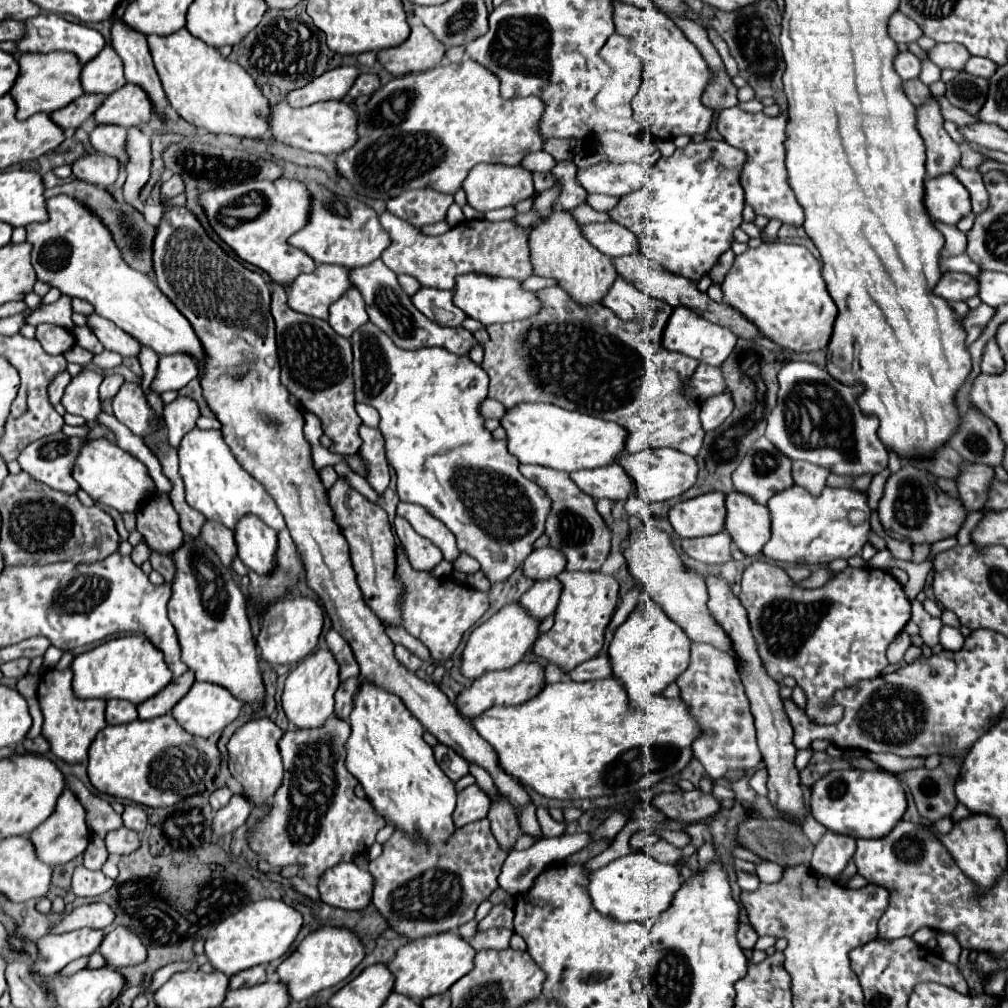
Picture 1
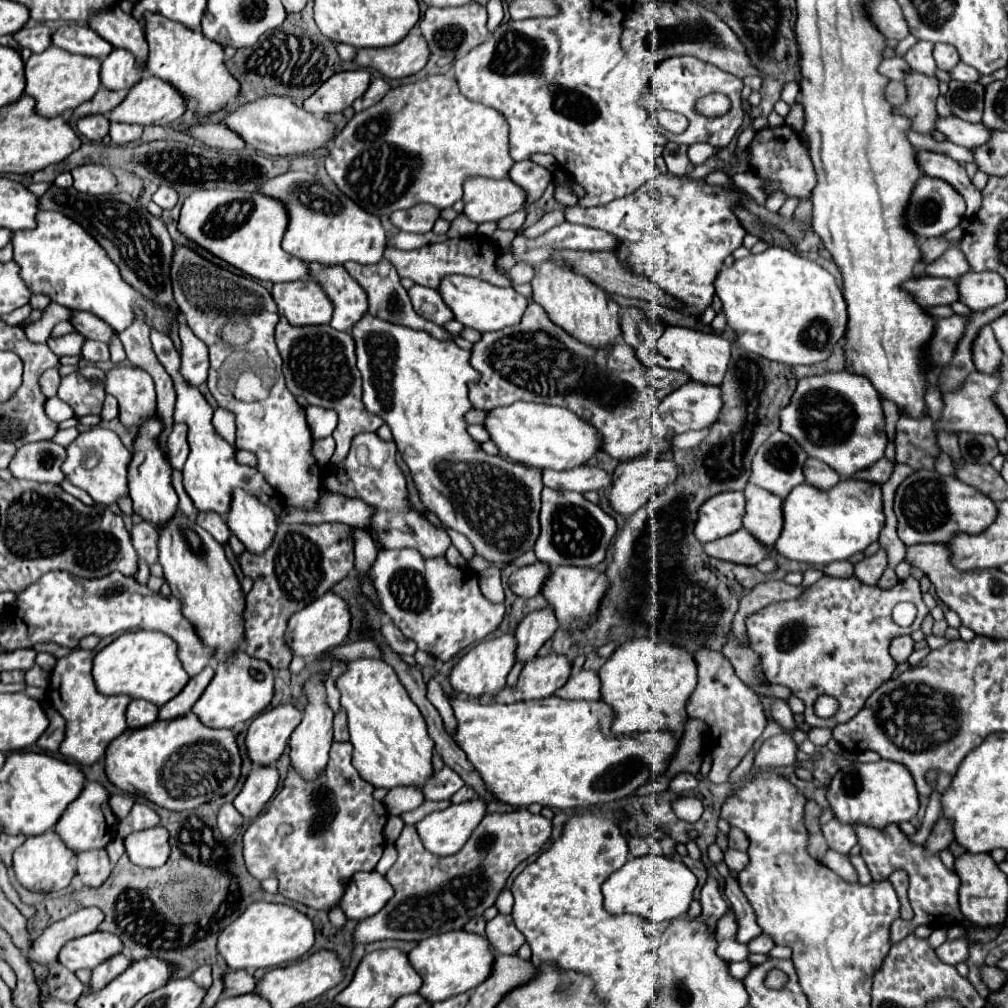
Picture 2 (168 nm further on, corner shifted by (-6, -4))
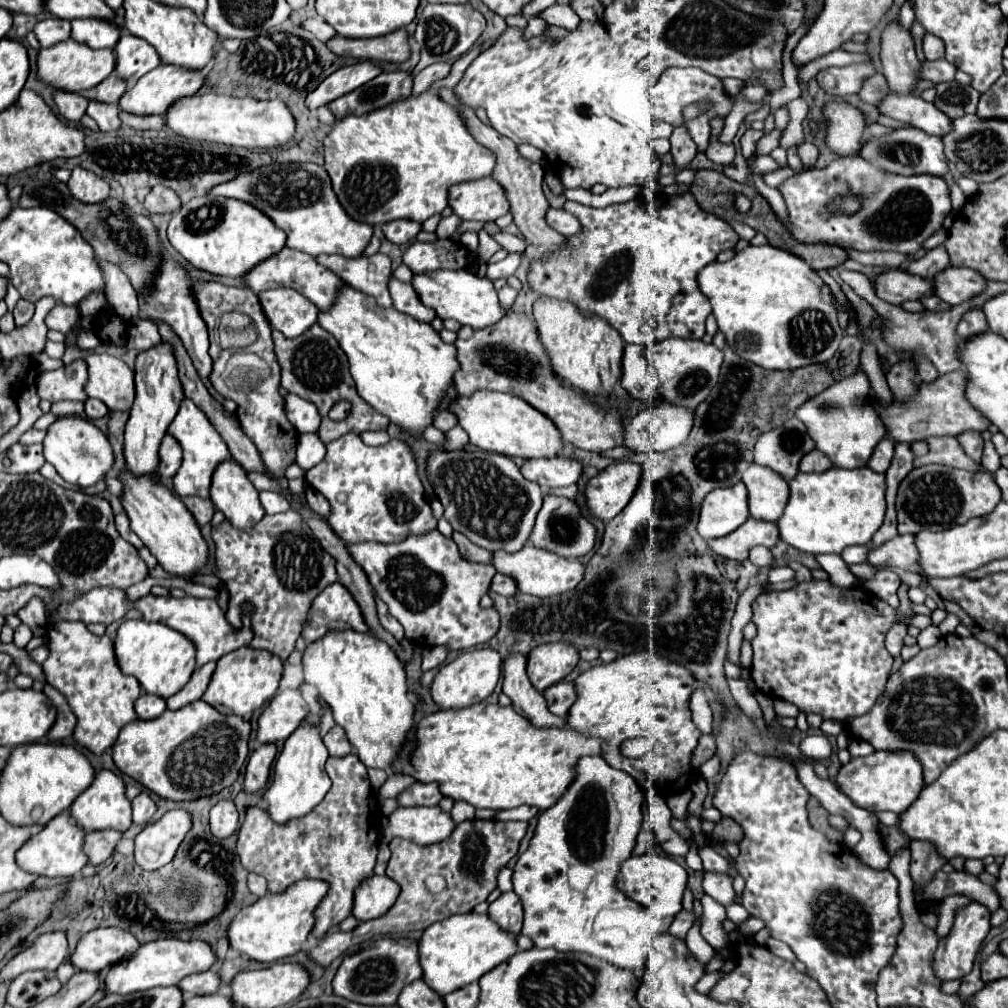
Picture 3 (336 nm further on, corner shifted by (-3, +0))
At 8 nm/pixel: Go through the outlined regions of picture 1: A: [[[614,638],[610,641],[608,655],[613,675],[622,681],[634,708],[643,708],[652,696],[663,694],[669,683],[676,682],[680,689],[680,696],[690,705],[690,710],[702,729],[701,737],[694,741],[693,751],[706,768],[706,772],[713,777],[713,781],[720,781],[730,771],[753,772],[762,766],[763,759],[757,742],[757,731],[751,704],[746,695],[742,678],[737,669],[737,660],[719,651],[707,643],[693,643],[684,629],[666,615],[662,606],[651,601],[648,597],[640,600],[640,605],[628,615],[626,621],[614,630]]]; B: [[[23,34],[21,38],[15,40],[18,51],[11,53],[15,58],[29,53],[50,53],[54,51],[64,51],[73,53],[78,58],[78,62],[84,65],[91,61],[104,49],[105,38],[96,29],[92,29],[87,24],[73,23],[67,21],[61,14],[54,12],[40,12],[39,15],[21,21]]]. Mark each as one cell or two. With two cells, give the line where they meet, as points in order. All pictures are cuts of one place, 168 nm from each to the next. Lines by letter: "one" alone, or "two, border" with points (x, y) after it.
A: two, border (693, 643), (690, 648), (689, 663), (675, 681)
B: one

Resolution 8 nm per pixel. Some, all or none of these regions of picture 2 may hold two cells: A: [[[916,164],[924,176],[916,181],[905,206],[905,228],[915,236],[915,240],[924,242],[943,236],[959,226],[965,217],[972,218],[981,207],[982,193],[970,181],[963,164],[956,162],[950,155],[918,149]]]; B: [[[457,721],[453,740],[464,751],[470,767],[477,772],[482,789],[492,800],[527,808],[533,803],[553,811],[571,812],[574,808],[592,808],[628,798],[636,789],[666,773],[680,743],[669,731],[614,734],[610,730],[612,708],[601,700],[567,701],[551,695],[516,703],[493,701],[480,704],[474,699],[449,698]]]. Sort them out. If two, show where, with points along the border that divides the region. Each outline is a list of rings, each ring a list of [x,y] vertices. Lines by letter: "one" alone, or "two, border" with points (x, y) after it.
A: two, border (924, 176), (936, 176), (945, 180), (963, 198), (965, 216)
B: one

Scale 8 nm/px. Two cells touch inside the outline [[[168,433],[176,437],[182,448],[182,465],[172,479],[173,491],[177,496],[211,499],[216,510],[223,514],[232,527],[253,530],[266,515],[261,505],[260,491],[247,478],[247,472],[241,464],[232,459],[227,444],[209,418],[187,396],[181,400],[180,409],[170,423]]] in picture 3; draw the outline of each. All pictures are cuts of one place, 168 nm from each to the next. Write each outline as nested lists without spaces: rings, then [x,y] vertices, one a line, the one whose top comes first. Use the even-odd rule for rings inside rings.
[[[187,396],[181,400],[180,409],[173,421],[171,421],[168,433],[176,437],[182,448],[182,465],[173,476],[172,486],[180,498],[184,497],[201,497],[210,499],[210,486],[213,479],[214,470],[222,462],[232,459],[231,453],[225,441],[222,440],[221,434],[215,430],[213,424],[205,413],[198,409],[193,401]]]
[[[231,459],[222,462],[213,473],[210,499],[216,510],[223,514],[225,520],[228,520],[232,527],[237,530],[250,531],[253,530],[258,521],[263,520],[266,513],[263,505],[261,505],[260,491],[255,489],[253,483],[247,477],[246,470],[237,461]]]

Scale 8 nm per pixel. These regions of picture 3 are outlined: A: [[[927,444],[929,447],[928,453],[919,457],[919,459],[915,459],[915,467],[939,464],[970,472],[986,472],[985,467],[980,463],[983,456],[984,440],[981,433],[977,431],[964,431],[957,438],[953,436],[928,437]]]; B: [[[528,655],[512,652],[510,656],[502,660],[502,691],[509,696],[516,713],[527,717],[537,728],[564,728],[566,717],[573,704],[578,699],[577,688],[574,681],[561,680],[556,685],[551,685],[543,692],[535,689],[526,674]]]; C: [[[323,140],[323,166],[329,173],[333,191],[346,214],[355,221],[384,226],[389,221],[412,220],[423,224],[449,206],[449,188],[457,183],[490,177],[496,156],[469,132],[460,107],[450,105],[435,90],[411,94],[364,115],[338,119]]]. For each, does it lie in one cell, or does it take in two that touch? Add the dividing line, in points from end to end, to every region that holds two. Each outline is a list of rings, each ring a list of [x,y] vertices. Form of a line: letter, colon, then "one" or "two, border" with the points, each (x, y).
A: two, border (957, 438), (956, 440), (962, 449), (973, 460), (979, 462)
B: two, border (542, 692), (548, 710), (565, 718)
C: one

